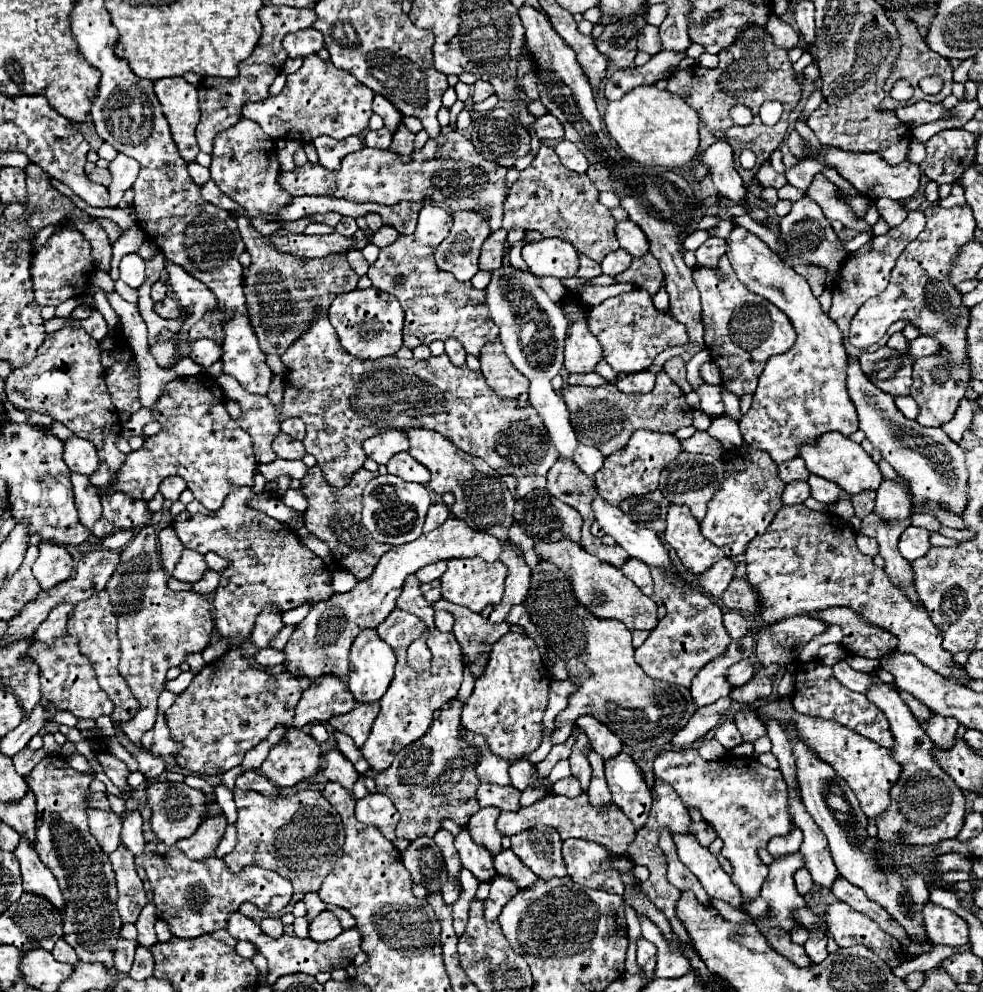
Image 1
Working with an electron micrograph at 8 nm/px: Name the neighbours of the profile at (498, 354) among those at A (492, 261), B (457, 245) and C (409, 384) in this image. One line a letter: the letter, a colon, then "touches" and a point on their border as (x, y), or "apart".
A: apart
B: apart
C: touches (494, 389)

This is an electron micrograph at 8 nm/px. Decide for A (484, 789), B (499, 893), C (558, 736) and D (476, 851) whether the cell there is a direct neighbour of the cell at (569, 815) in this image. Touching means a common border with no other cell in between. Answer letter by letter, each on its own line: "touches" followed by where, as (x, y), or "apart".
A: touches (510, 810)
B: apart
C: apart
D: apart

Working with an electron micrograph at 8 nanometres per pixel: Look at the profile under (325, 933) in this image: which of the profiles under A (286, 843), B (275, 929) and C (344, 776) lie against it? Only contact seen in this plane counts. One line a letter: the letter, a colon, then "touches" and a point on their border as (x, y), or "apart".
A: apart
B: apart
C: apart

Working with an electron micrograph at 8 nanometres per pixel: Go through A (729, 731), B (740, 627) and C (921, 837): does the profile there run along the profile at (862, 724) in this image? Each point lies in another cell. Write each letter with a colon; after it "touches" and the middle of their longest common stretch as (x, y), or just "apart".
A: apart
B: apart
C: touches (885, 716)

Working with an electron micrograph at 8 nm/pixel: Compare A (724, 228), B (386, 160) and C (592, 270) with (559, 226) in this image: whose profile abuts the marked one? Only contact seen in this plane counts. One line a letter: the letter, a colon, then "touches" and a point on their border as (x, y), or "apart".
A: apart
B: touches (503, 208)
C: touches (589, 257)

